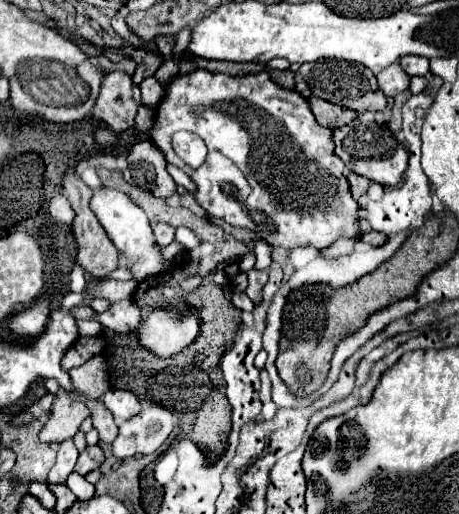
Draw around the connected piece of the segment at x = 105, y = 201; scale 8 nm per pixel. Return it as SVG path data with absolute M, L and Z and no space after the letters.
M101 185L101 187L93 189L89 207L95 213L95 217L99 219L99 223L103 225L103 229L107 231L107 235L111 237L111 241L115 243L115 247L127 255L129 269L137 279L141 279L141 281L153 279L155 275L159 275L163 271L161 253L159 253L159 249L155 249L155 241L151 241L149 219L139 205L135 205L125 193Z

